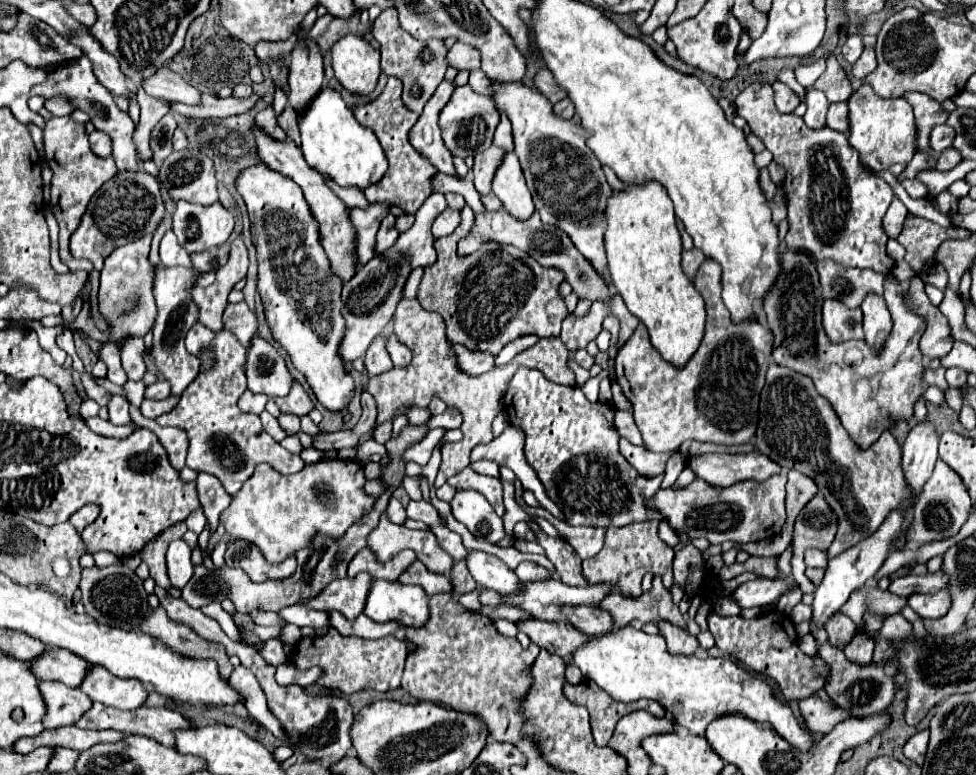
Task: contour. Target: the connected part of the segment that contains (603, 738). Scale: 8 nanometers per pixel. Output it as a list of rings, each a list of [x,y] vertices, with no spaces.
[[[585,681],[579,685],[565,683],[565,695],[569,701],[577,705],[585,705],[589,709],[593,737],[595,737],[595,743],[601,747],[609,743],[617,721],[625,717],[625,713],[645,709],[655,717],[665,717],[665,709],[655,701],[643,701],[643,703],[635,701],[633,705],[623,705],[615,701],[613,697],[607,697],[607,693],[603,693],[603,689],[599,689],[591,681]]]

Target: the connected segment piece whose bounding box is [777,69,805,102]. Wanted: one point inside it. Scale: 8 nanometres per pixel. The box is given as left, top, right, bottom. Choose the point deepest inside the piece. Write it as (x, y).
(786, 75)

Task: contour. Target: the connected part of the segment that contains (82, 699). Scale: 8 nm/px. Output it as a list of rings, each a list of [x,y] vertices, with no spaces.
[[[41,681],[39,689],[47,703],[47,715],[43,717],[45,729],[73,725],[93,705],[93,701],[81,689],[69,689],[59,681]]]

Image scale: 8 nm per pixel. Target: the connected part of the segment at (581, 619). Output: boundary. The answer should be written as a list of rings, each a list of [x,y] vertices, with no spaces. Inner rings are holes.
[[[579,605],[577,609],[565,607],[563,613],[565,613],[569,623],[573,623],[579,631],[583,631],[591,637],[599,637],[599,635],[615,629],[611,613],[597,609],[597,607],[585,607],[585,605]]]

